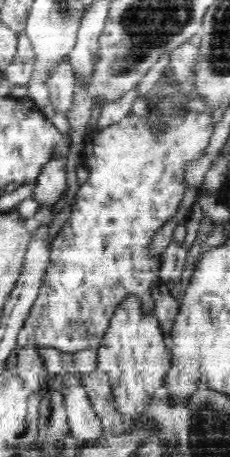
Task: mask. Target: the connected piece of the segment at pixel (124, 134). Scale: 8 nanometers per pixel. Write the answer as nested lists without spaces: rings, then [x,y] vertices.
[[[190,109],[186,110],[188,110],[188,113],[182,113],[182,115],[180,115],[178,119],[174,119],[174,121],[172,121],[171,117],[175,114],[175,111],[174,113],[168,113],[170,114],[170,117],[168,117],[168,121],[164,121],[164,123],[166,123],[166,133],[158,133],[158,135],[150,133],[150,131],[148,131],[148,127],[144,125],[144,121],[142,121],[142,119],[138,119],[138,117],[136,117],[136,114],[130,113],[130,117],[125,117],[121,119],[118,123],[116,123],[116,125],[111,124],[105,128],[100,129],[100,133],[92,132],[91,133],[92,137],[87,137],[88,139],[90,139],[90,141],[88,141],[88,143],[85,143],[86,147],[83,150],[82,162],[83,164],[86,164],[86,166],[88,167],[90,176],[88,177],[86,183],[80,186],[80,189],[78,189],[78,193],[76,193],[75,196],[76,199],[74,199],[73,211],[70,219],[68,219],[67,222],[64,223],[62,229],[60,229],[60,231],[58,232],[58,235],[54,239],[52,239],[53,243],[50,247],[50,263],[47,264],[46,274],[42,283],[42,288],[40,289],[36,301],[34,301],[34,307],[32,307],[32,311],[30,311],[30,315],[28,315],[28,319],[26,319],[24,327],[22,327],[22,331],[20,331],[20,333],[18,334],[18,341],[17,341],[18,346],[32,344],[39,347],[54,348],[67,353],[79,352],[82,350],[97,350],[98,346],[101,345],[102,338],[105,337],[106,330],[109,328],[112,315],[114,315],[115,313],[115,308],[118,307],[120,303],[122,303],[122,299],[126,299],[126,297],[128,296],[137,296],[139,297],[139,299],[141,299],[141,306],[144,307],[144,310],[146,312],[155,311],[154,298],[152,298],[152,293],[153,293],[153,286],[159,281],[159,269],[161,267],[161,258],[158,257],[158,255],[156,254],[152,254],[152,252],[148,252],[150,251],[150,248],[148,247],[150,247],[150,243],[152,243],[152,237],[156,235],[156,231],[158,231],[158,229],[160,228],[164,228],[164,225],[167,225],[168,222],[170,222],[173,218],[177,217],[177,214],[180,211],[180,207],[183,205],[184,194],[186,194],[186,191],[189,189],[189,184],[187,183],[185,177],[187,166],[191,162],[196,162],[197,160],[200,160],[205,155],[208,145],[210,144],[210,139],[213,132],[212,129],[214,129],[214,127],[212,127],[212,123],[210,123],[210,115],[202,115],[202,113],[190,113]]]

